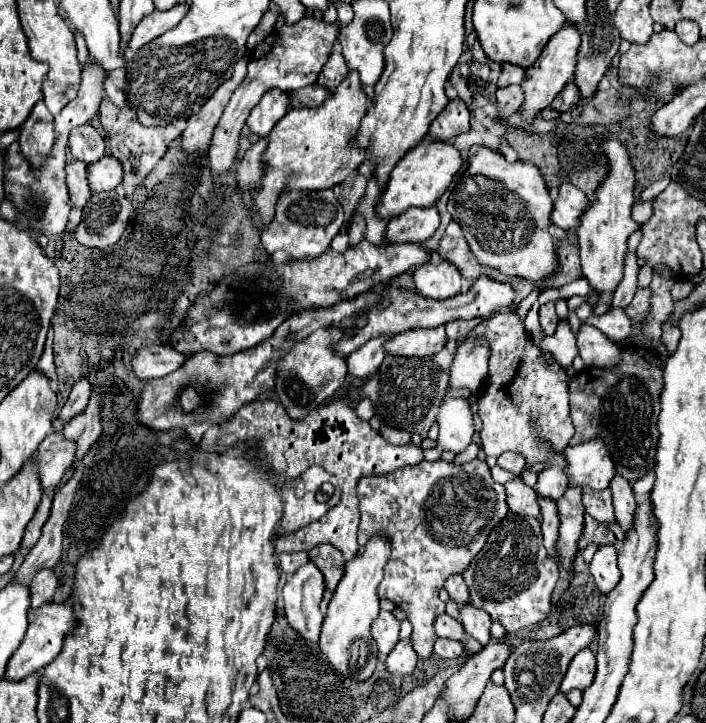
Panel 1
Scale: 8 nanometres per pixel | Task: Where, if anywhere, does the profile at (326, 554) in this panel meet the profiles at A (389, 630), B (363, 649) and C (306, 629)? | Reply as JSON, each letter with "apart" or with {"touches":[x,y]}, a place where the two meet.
{"A":"apart","B":{"touches":[342,576]},"C":{"touches":[320,572]}}

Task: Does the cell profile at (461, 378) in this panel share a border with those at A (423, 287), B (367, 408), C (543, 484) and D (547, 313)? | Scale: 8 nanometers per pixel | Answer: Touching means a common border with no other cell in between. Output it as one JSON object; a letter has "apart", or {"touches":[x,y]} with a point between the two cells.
{"A":"apart","B":"apart","C":"apart","D":"apart"}

